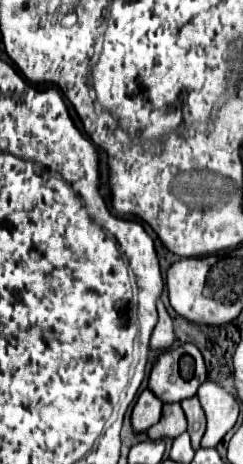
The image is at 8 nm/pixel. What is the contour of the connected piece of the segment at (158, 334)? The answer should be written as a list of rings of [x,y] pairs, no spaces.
[[[159,300],[157,310],[159,310],[159,322],[157,322],[157,326],[153,330],[153,336],[151,336],[151,350],[165,352],[165,350],[169,350],[173,346],[173,340],[175,340],[173,320],[167,314],[167,310],[165,310],[165,306],[163,306],[161,300]]]

